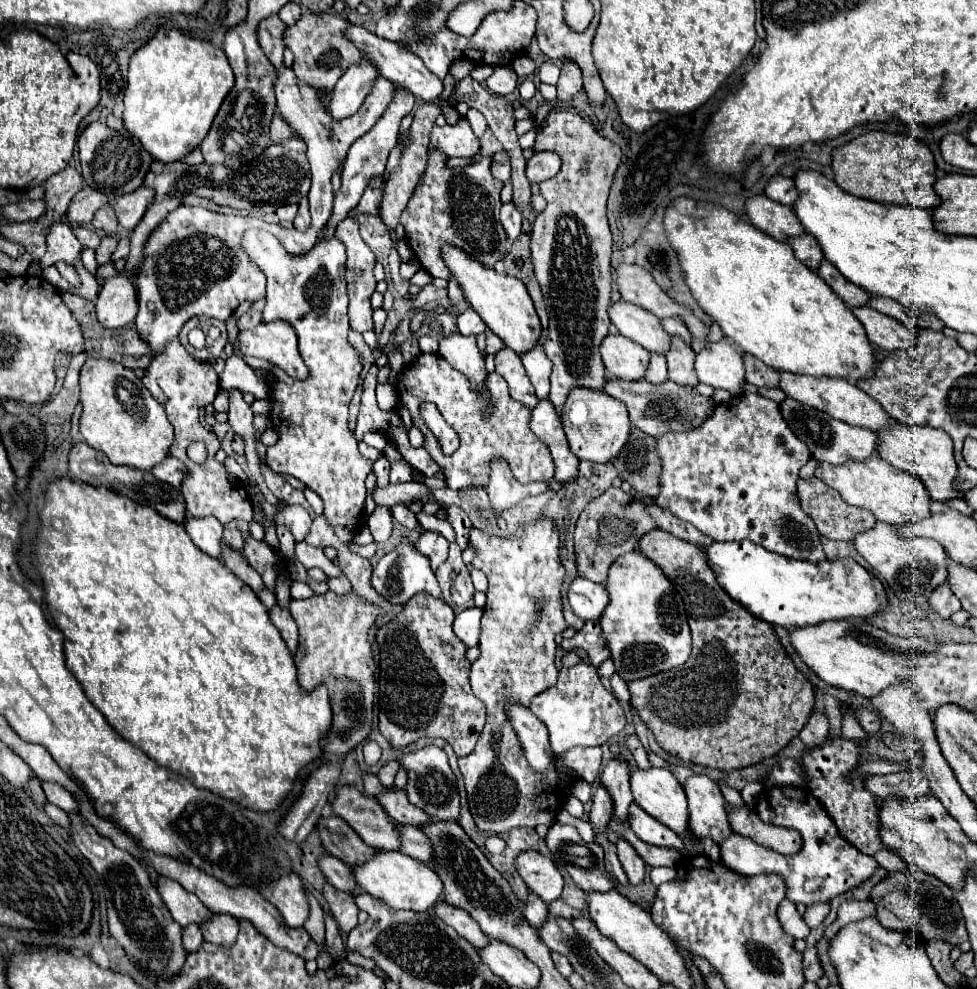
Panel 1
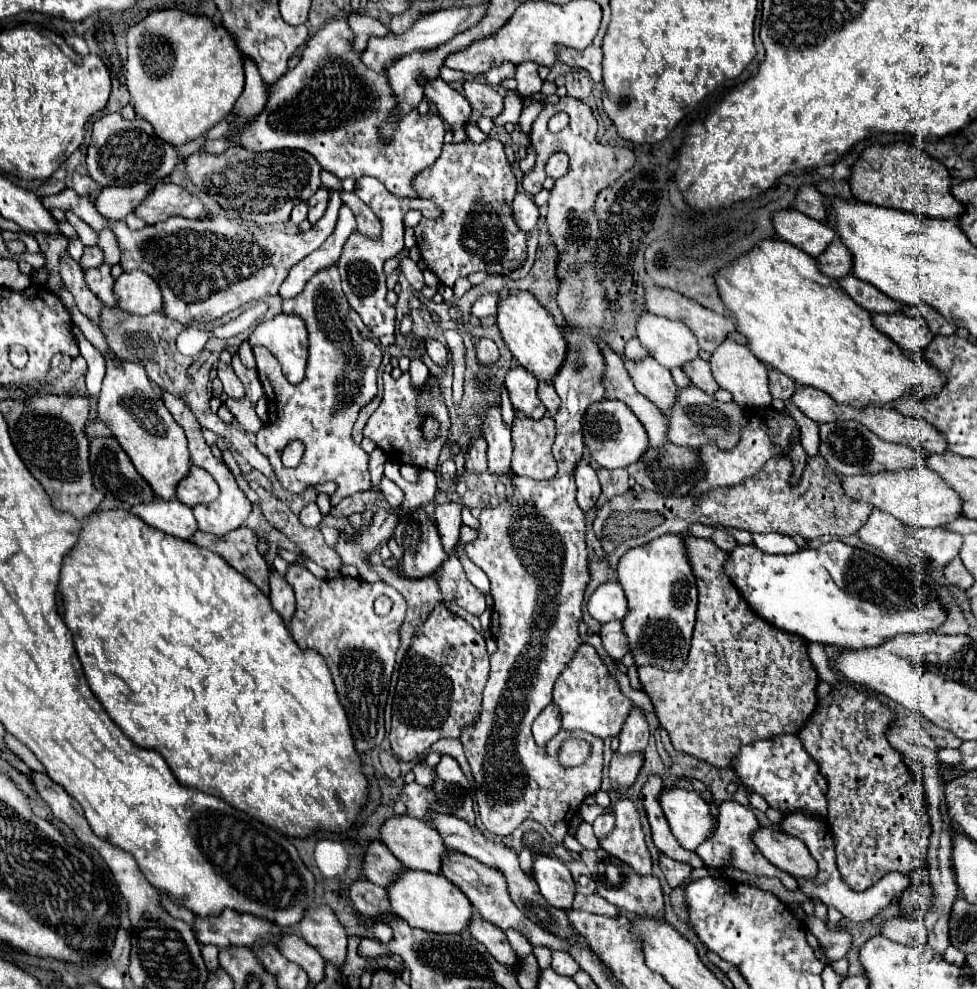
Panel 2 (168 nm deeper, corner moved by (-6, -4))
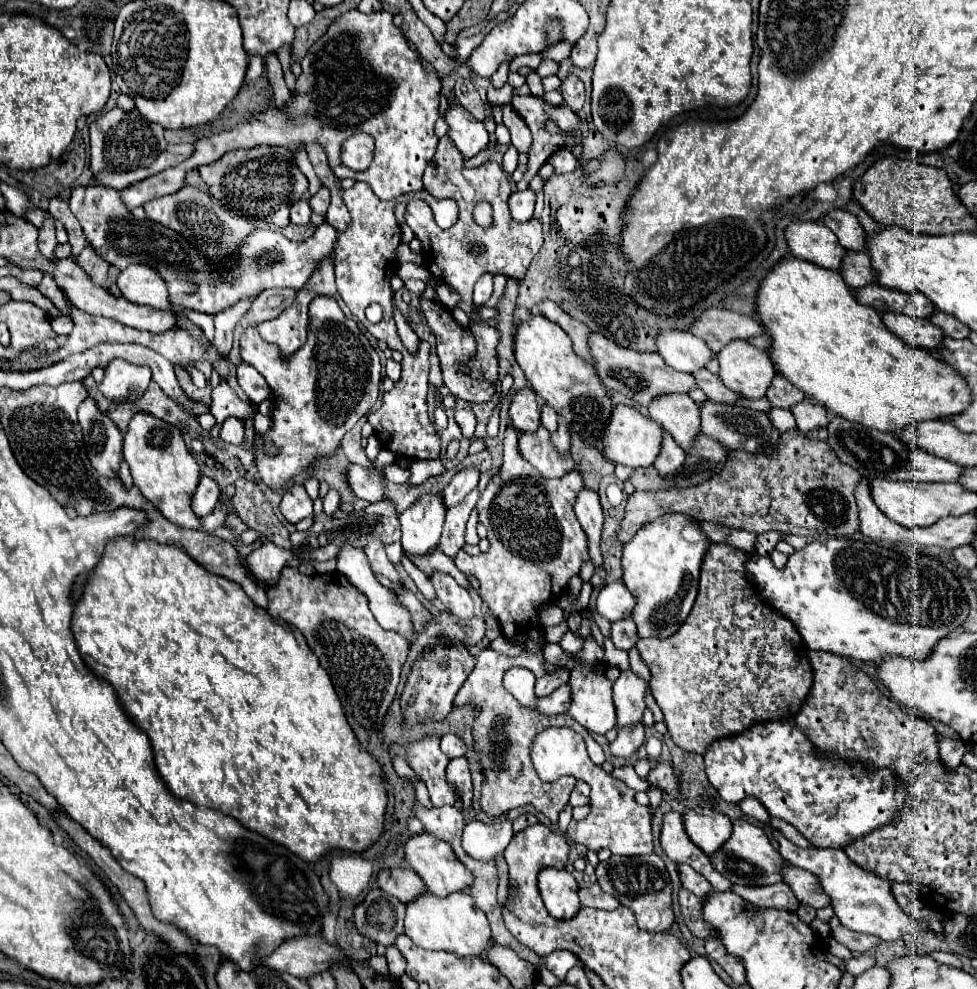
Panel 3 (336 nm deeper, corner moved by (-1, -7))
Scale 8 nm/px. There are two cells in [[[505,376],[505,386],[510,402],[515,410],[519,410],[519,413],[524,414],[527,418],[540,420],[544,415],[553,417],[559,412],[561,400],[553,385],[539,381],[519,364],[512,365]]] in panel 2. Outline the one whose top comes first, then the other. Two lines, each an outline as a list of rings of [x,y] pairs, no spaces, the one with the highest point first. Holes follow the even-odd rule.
[[[519,364],[512,365],[505,376],[506,390],[515,410],[534,420],[547,415],[545,406],[538,399],[539,380],[535,376]]]
[[[539,381],[537,393],[538,399],[545,406],[548,416],[553,417],[554,414],[559,412],[561,400],[553,385]]]

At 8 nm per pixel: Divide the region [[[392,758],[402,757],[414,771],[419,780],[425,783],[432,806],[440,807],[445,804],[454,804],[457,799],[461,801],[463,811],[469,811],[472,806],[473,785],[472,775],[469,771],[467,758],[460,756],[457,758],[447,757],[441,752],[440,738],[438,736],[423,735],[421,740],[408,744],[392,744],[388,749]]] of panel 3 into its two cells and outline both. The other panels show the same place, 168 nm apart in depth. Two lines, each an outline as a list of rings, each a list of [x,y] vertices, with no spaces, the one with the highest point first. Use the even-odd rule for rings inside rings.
[[[423,735],[421,740],[408,744],[392,744],[392,758],[402,757],[419,780],[425,783],[432,806],[454,804],[458,799],[455,788],[447,782],[446,768],[450,761],[441,752],[438,736]]]
[[[460,756],[457,758],[450,758],[450,761],[446,768],[446,778],[447,782],[455,788],[455,793],[458,796],[461,805],[463,806],[463,811],[469,811],[472,806],[473,785],[472,785],[472,775],[469,771],[469,766],[467,758],[465,756]]]

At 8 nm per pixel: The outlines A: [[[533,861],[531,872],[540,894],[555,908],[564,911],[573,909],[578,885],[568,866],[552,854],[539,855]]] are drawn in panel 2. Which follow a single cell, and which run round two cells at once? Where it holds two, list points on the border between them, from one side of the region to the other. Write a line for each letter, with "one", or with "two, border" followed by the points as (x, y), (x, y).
A: one

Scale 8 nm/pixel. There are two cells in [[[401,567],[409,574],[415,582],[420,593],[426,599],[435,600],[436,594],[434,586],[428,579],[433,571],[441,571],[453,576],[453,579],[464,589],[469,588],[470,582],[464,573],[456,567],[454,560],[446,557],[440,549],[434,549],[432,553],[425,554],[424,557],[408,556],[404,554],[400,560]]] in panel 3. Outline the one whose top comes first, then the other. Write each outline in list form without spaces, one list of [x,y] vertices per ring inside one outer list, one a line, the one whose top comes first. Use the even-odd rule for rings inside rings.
[[[434,549],[432,553],[425,554],[424,557],[409,556],[409,560],[417,565],[423,573],[431,576],[433,571],[441,571],[453,576],[453,579],[464,589],[469,588],[470,582],[465,577],[464,573],[456,567],[454,560],[446,557],[440,549]]]
[[[404,554],[400,560],[401,567],[409,574],[409,577],[415,582],[420,593],[425,596],[426,599],[435,600],[436,594],[434,586],[428,579],[428,575],[423,573],[421,569],[418,569],[417,565],[413,561],[409,560],[409,556]]]

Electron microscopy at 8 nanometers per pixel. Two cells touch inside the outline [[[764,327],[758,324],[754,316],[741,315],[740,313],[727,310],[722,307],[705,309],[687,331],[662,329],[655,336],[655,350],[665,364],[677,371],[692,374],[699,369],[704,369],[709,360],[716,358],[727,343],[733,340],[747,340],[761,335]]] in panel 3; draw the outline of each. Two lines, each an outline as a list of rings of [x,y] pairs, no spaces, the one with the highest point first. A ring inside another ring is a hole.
[[[722,307],[705,309],[691,325],[689,332],[705,341],[715,353],[719,353],[733,340],[747,340],[761,335],[764,327],[754,316],[741,315]]]
[[[689,330],[658,331],[655,336],[655,350],[669,367],[687,374],[704,369],[709,360],[716,358],[716,353],[709,349],[705,341]]]

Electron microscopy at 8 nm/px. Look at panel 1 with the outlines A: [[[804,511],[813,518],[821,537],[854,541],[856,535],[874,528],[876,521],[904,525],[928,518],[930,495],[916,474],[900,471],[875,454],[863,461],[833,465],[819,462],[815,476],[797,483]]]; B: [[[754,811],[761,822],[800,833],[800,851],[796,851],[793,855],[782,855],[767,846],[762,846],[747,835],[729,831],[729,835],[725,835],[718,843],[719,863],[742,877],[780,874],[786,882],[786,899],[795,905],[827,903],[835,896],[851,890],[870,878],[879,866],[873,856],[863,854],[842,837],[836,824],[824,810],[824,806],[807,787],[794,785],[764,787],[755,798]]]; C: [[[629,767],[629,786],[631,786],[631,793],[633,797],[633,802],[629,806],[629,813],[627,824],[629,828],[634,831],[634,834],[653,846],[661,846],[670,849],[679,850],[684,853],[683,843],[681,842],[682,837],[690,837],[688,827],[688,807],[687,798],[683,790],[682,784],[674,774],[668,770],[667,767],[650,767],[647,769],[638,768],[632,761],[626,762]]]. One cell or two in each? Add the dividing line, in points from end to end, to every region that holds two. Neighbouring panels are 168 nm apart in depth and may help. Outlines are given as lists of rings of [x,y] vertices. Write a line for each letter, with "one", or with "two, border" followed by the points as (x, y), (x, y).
A: two, border (814, 477), (821, 479), (827, 485), (834, 488), (848, 503), (867, 509), (877, 520)
B: one
C: two, border (633, 802), (656, 820), (673, 829), (681, 837)

